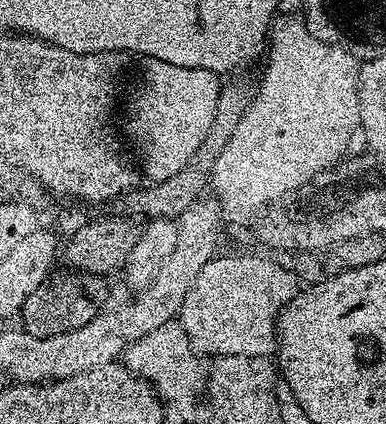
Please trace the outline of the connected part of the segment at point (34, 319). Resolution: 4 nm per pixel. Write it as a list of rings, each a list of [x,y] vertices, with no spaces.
[[[63,270],[60,276],[54,276],[33,290],[33,294],[29,294],[23,303],[22,331],[37,338],[53,338],[53,334],[69,334],[69,330],[81,330],[81,326],[100,316],[106,306],[109,284],[104,277],[74,270]]]

